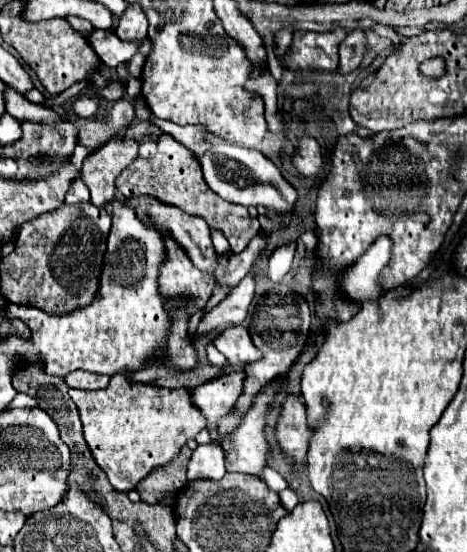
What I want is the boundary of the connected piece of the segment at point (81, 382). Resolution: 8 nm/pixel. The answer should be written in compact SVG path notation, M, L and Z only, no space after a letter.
M74 371L64 381L68 383L68 387L74 387L74 389L106 389L110 377L88 373L88 371Z

